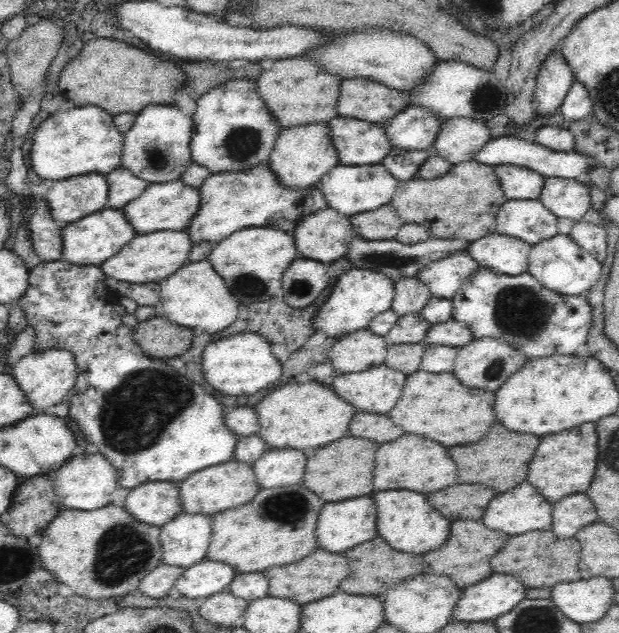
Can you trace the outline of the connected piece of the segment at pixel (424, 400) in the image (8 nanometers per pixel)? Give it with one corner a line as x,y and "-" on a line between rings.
417,370
407,374
401,397
387,413
387,416
398,426
403,427
405,433
419,433
441,445
453,447
453,445
465,445
475,443
477,439
483,439
491,425
495,423
495,393
489,391
477,391
467,387
455,378
455,374
429,373
425,370

